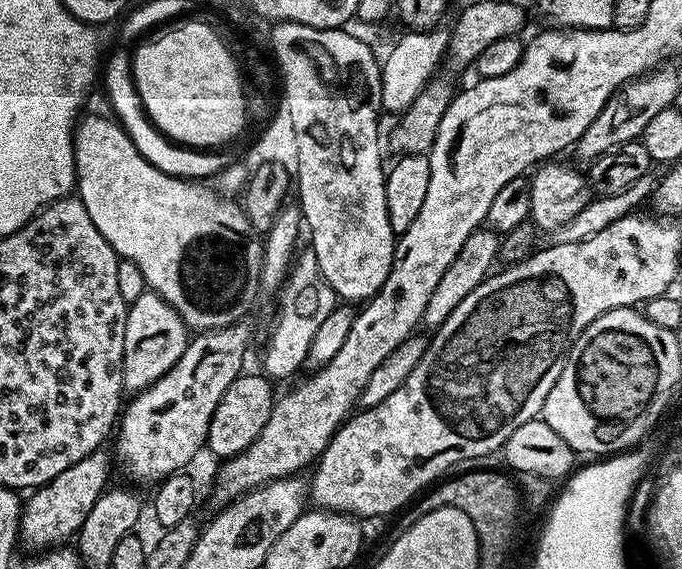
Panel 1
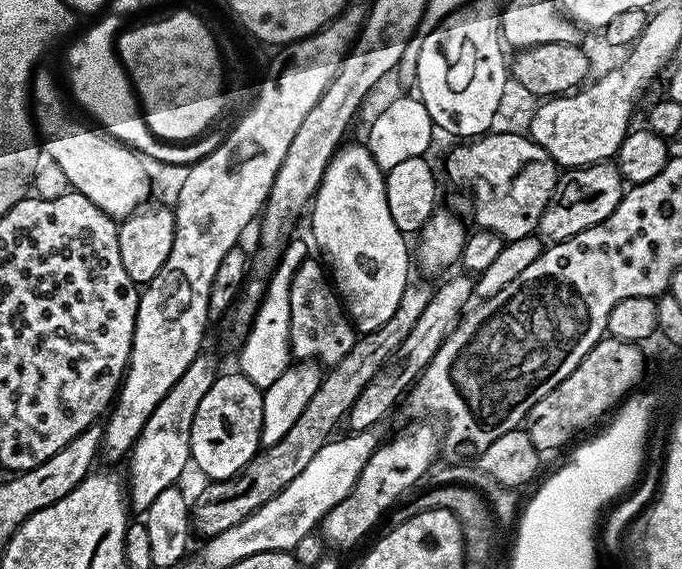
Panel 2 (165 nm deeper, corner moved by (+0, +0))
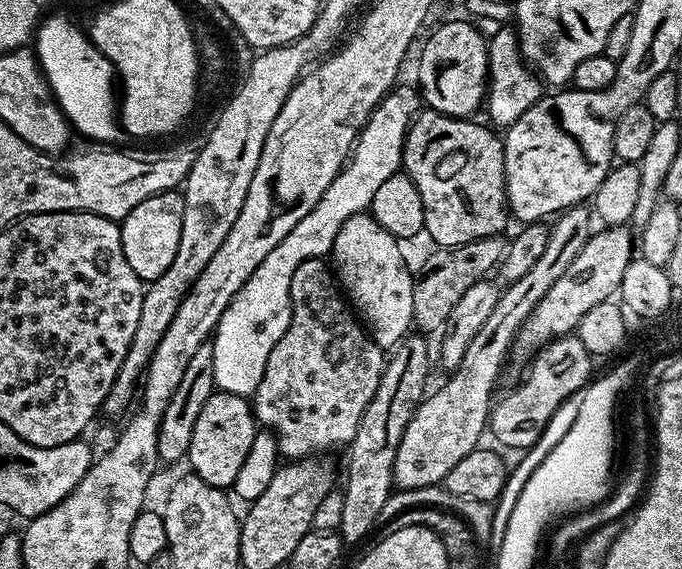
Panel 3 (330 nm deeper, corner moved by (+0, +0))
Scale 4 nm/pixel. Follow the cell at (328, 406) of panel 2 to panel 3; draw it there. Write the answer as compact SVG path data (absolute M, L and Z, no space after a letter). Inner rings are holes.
M487 236L484 239L476 239L474 242L460 244L452 249L433 249L429 254L422 269L415 277L413 286L413 318L412 323L421 333L428 332L439 333L445 327L450 318L450 314L454 310L454 306L458 306L458 301L462 299L462 294L466 294L466 290L470 290L470 286L478 280L483 280L489 275L488 271L495 269L500 260L503 259L506 249L505 239L499 236Z

